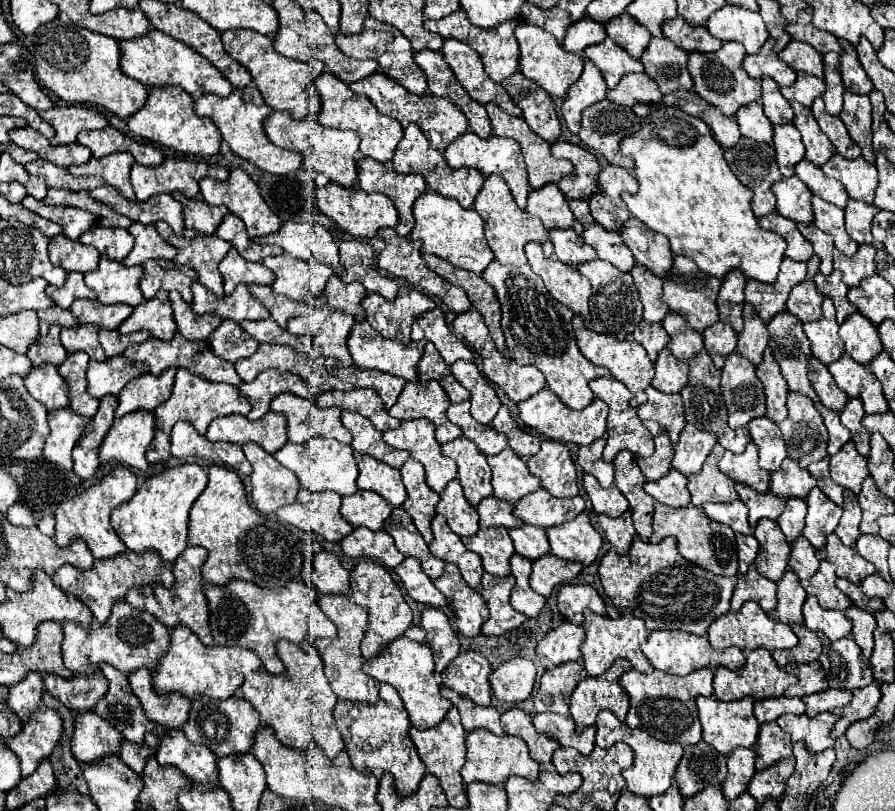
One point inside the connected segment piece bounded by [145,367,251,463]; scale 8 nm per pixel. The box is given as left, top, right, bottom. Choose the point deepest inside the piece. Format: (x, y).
(195, 399)

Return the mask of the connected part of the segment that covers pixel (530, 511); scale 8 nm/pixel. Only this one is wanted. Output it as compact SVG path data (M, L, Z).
M537 489L531 495L525 495L515 503L515 515L527 525L535 527L553 527L565 521L571 521L585 509L585 499L581 495L559 499L549 495L545 489Z

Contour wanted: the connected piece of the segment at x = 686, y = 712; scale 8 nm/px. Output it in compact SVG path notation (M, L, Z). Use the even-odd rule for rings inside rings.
M705 667L685 677L675 677L657 669L651 675L643 675L631 669L621 675L619 683L631 699L631 707L625 719L629 727L641 727L661 741L677 741L681 745L695 745L701 741L701 723L697 717L695 699L699 695L713 695L713 669Z

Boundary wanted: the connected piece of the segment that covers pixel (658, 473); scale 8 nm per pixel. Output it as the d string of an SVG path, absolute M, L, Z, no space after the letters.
M643 421L643 425L653 433L655 439L655 453L645 459L637 459L637 465L645 473L647 481L657 481L665 477L671 469L671 459L673 459L673 445L669 441L669 435L665 427L661 427L657 421Z

